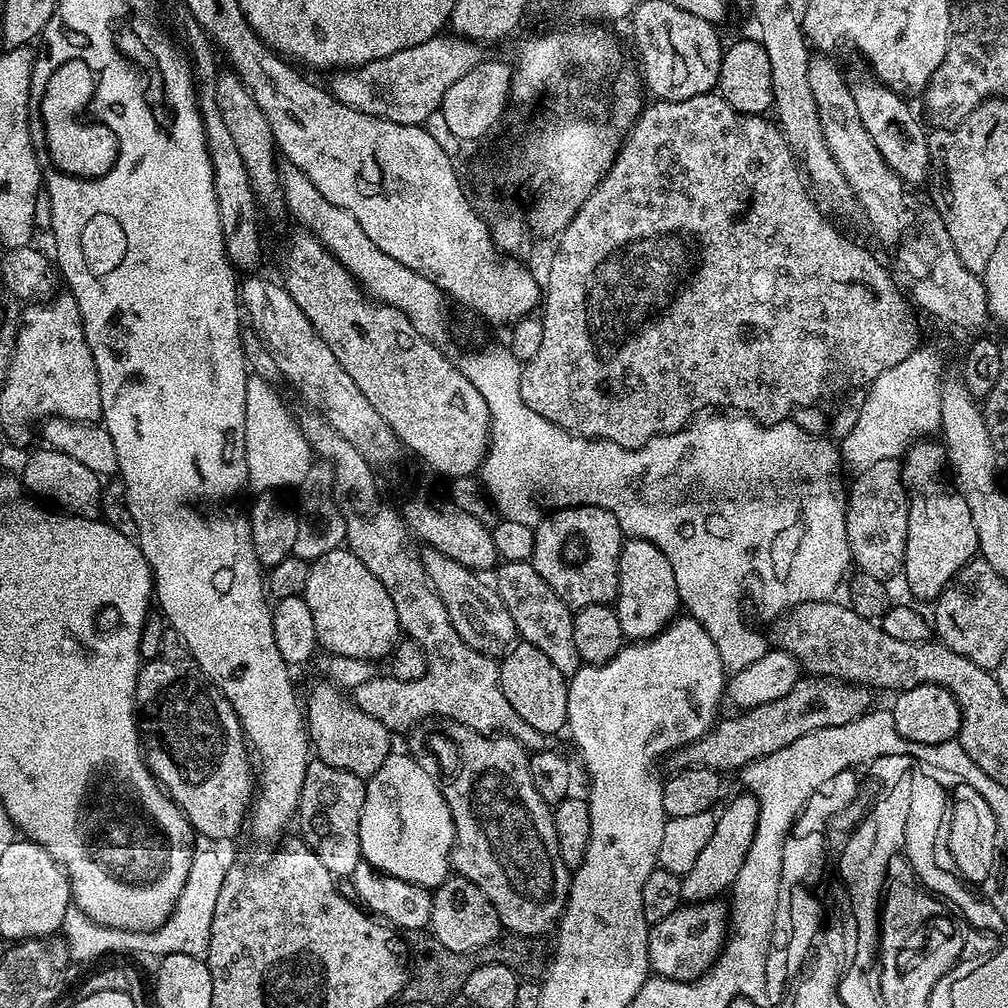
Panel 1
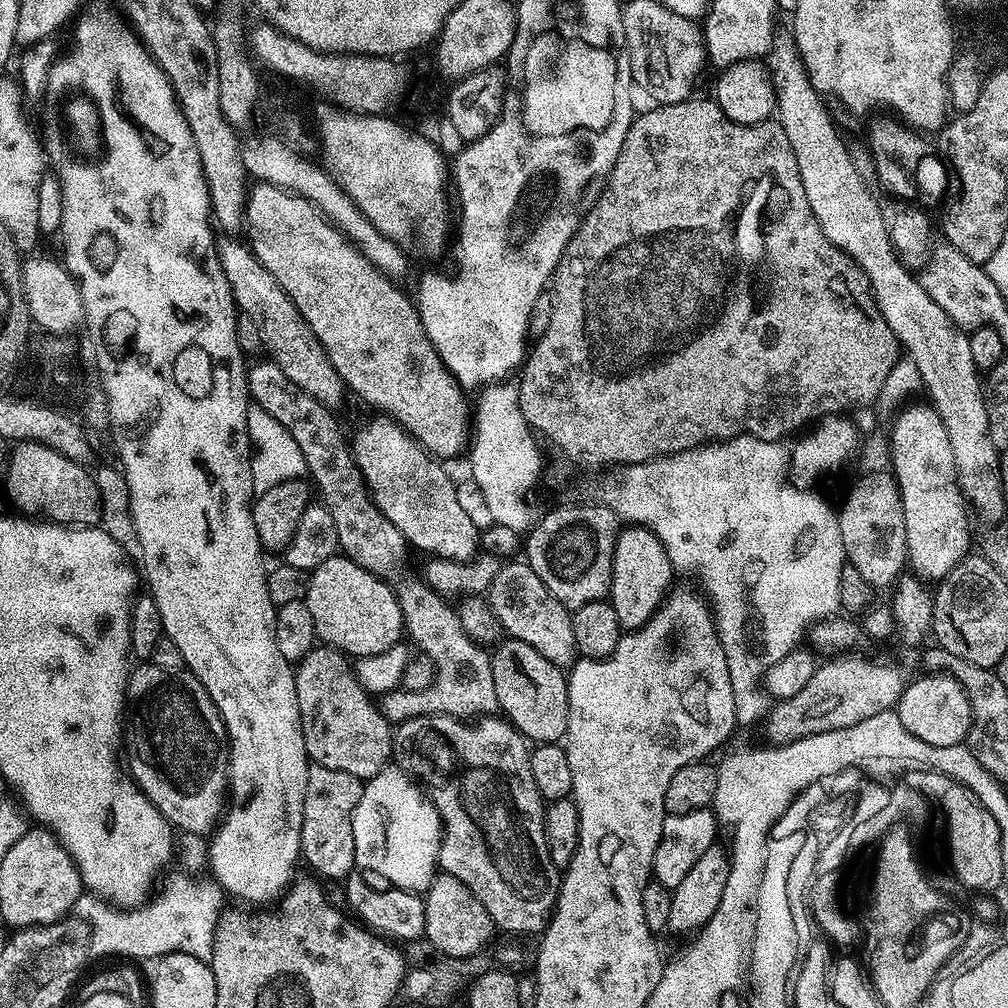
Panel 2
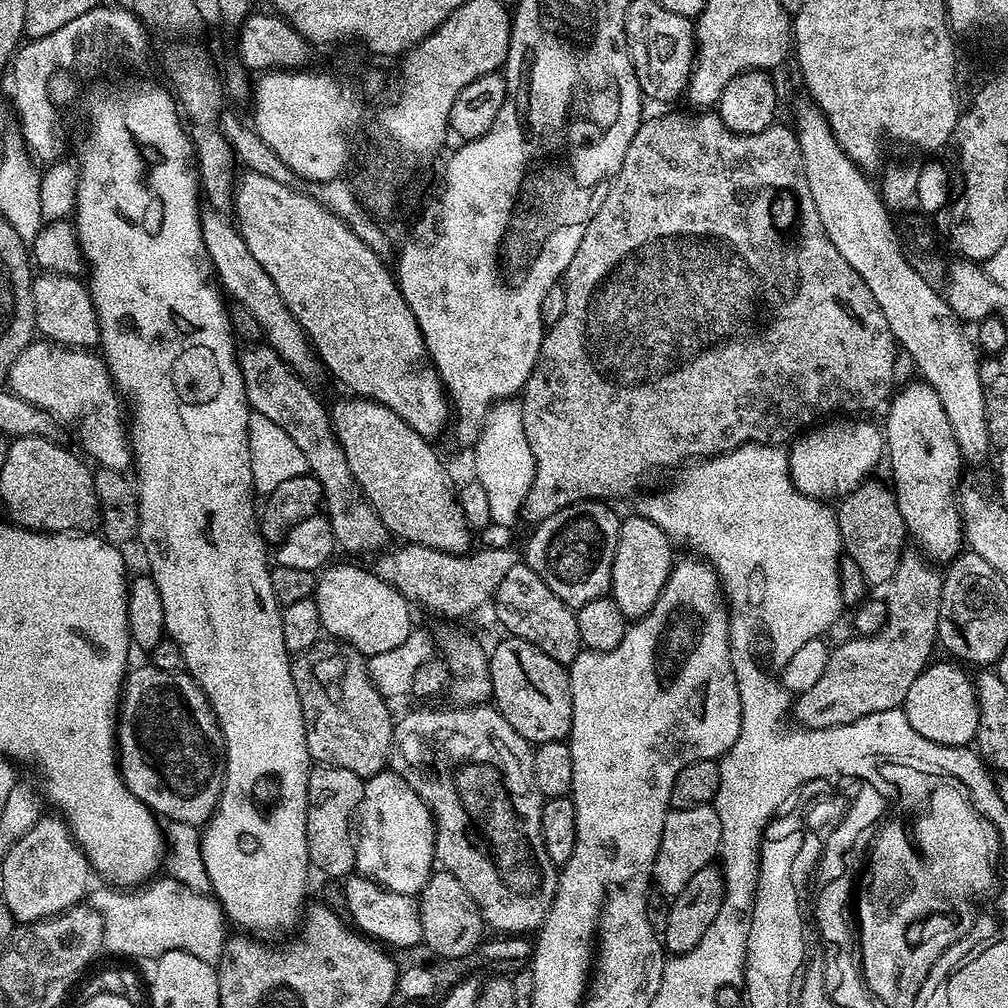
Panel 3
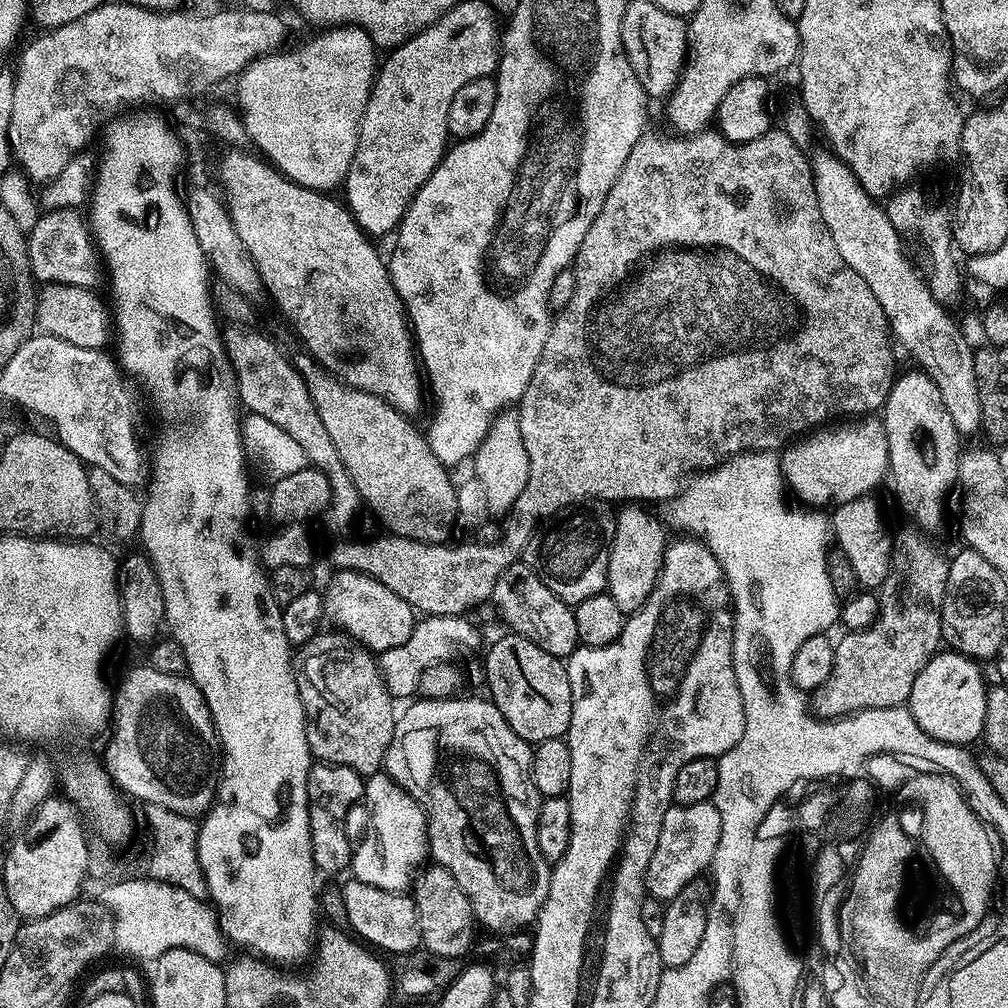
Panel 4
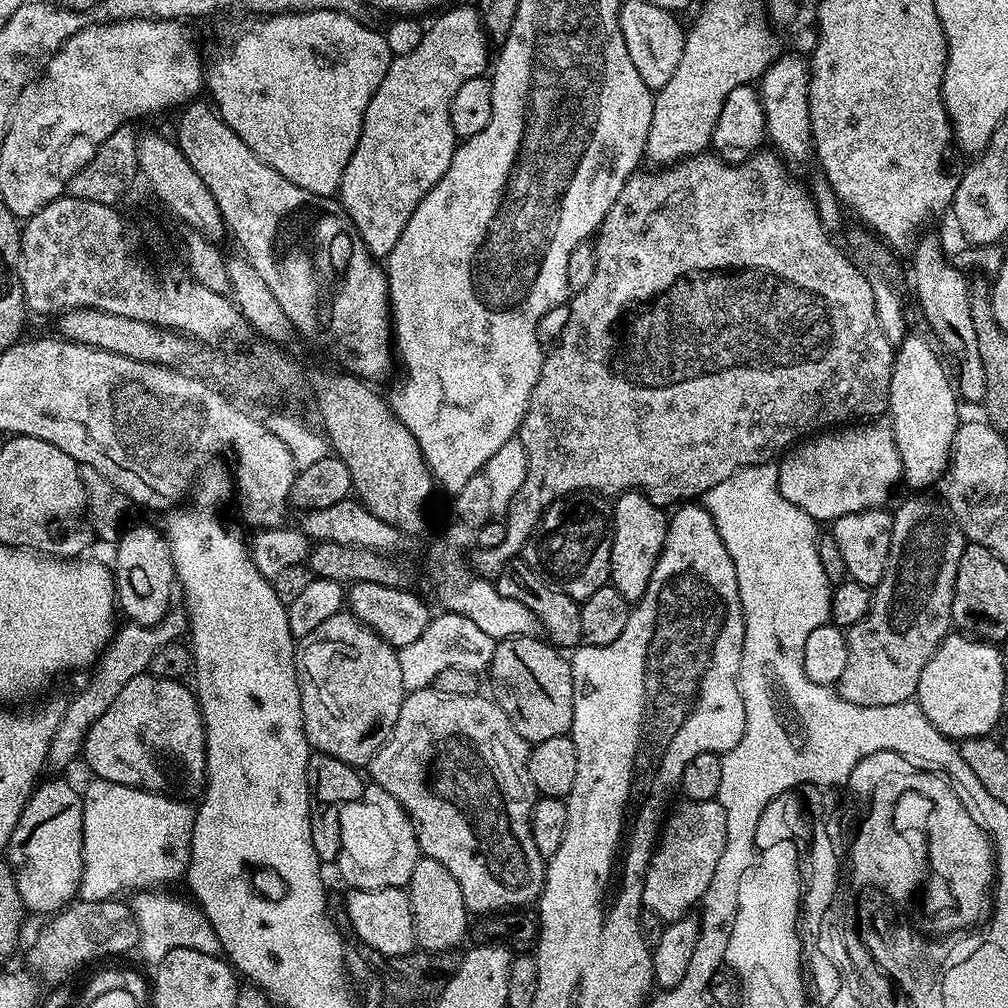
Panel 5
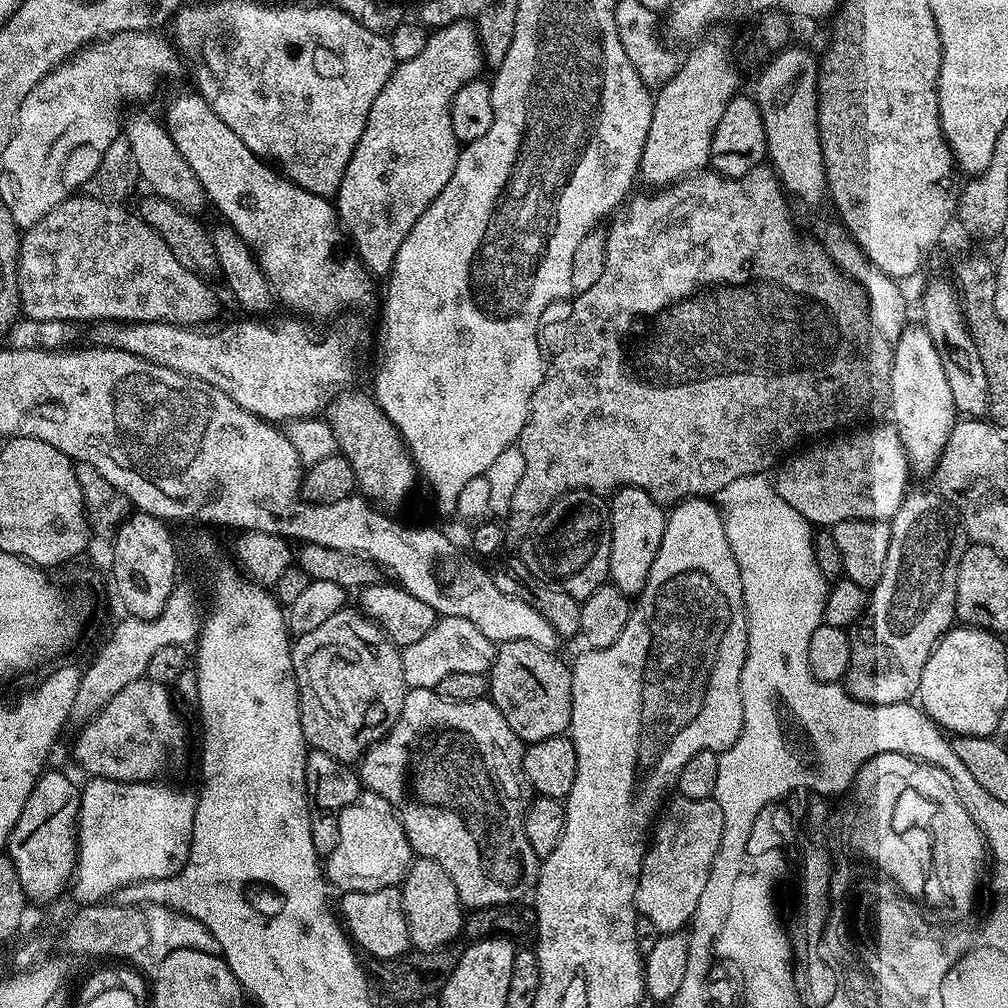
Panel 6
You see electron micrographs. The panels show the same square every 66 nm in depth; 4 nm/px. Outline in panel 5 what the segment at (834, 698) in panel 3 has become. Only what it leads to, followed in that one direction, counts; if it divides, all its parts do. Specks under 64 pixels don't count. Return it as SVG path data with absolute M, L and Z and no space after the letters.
M939 499L933 500L908 500L900 509L895 509L892 517L892 537L890 538L890 554L886 562L886 570L879 584L872 592L872 605L865 616L859 620L852 628L847 629L848 638L848 665L842 670L840 681L835 684L835 689L846 702L854 702L858 706L894 706L895 704L907 704L916 695L918 678L922 678L922 670L926 662L936 653L936 648L944 641L945 636L949 635L953 627L952 622L952 603L954 602L954 582L958 574L958 562L962 558L966 547L966 537L964 531L960 529L960 523L954 518L954 514L948 509L947 504Z

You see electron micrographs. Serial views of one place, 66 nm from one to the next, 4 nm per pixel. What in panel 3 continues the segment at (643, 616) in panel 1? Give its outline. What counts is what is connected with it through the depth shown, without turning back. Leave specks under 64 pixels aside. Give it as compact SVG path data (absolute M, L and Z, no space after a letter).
M639 514L624 516L618 530L618 542L612 567L611 598L625 618L639 618L654 606L674 563L674 545L667 534L650 518Z

